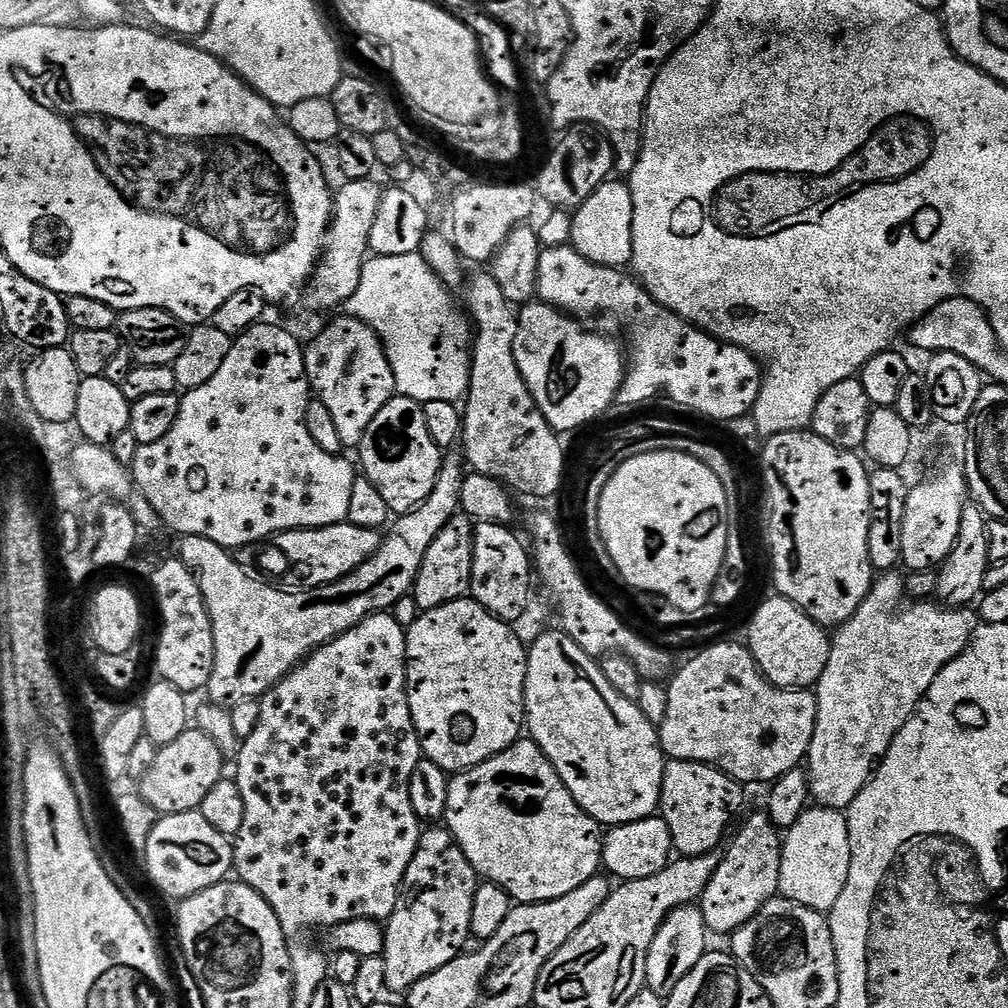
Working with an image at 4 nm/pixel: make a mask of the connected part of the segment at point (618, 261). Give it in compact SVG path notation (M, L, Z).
M609 178L575 209L572 218L571 247L578 250L590 262L607 268L623 269L632 263L632 227L634 226L634 202L627 183L620 178Z

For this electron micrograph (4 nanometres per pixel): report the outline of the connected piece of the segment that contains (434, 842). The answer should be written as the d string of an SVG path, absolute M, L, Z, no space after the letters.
M432 826L421 831L418 851L410 862L404 875L404 885L400 888L400 897L396 903L394 914L387 917L384 929L384 951L386 962L386 986L389 993L407 994L422 978L434 974L434 970L442 970L469 947L468 940L472 936L470 926L470 910L474 906L474 897L478 887L478 877L466 854L458 846L444 826Z

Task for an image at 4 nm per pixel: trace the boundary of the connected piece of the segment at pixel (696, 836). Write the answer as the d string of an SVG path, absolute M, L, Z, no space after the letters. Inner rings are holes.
M669 759L664 766L658 812L670 830L673 849L680 856L701 856L717 851L719 844L725 843L724 831L733 827L732 819L744 800L743 791L740 781L710 764Z

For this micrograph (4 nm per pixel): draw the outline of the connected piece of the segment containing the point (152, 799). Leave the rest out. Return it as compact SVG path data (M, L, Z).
M189 730L178 734L174 742L163 745L157 751L150 770L146 770L146 774L139 777L138 791L142 798L146 798L146 802L150 802L150 806L154 806L157 814L173 816L183 812L195 812L199 809L202 798L210 794L210 789L225 779L224 763L226 757L214 742L214 738L199 730Z

